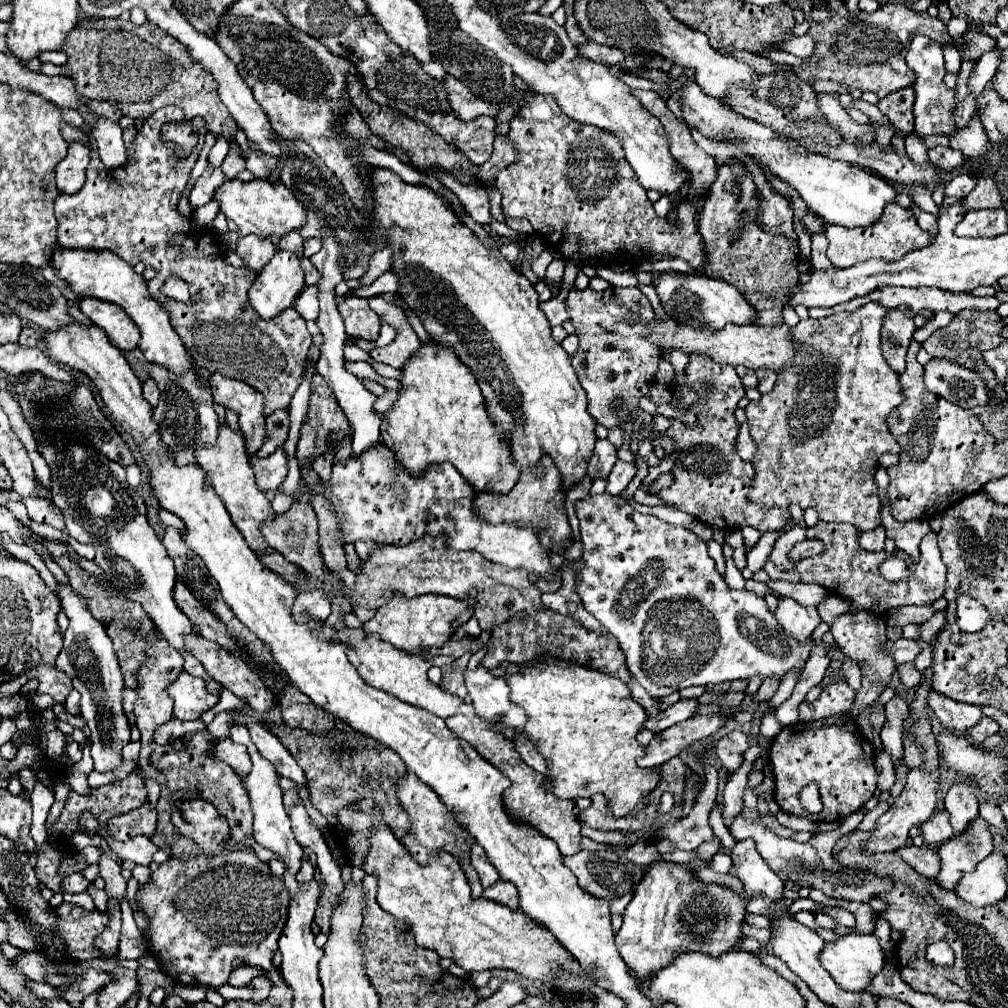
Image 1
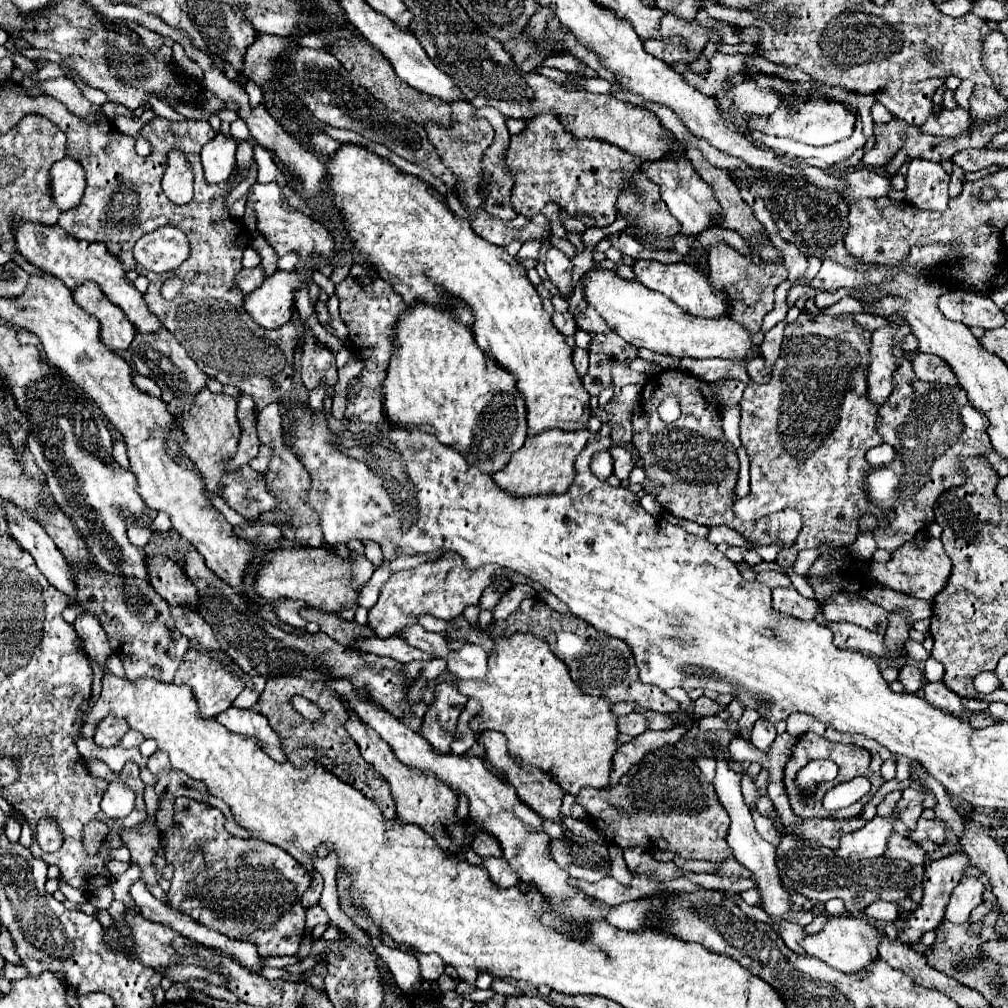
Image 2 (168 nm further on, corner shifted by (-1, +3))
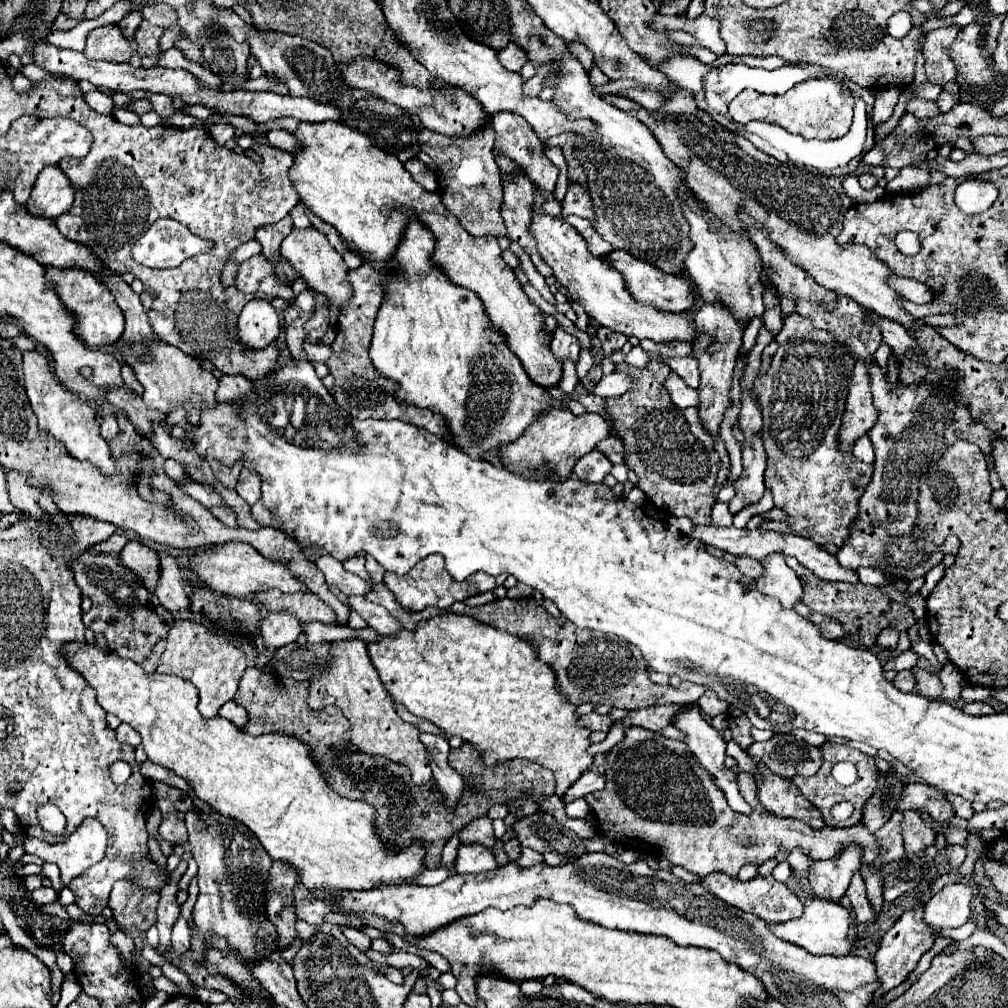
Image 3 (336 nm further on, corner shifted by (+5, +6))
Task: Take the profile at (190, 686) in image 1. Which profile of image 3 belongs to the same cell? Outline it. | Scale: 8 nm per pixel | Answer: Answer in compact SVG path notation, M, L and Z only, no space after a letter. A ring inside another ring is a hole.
M176 620L174 626L168 630L166 650L156 668L156 672L160 674L180 676L198 688L200 692L198 710L202 712L204 718L214 718L220 706L234 698L244 670L246 670L246 656L238 646L234 646L214 630L206 628L204 624L190 620Z

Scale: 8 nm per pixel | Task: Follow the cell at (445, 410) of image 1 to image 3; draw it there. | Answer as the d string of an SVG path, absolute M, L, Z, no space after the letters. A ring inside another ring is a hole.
M406 210L406 214L410 216L410 222L392 256L392 266L386 272L386 298L382 300L374 324L370 360L382 376L400 384L396 398L442 415L454 434L452 444L472 458L482 458L484 452L514 442L536 416L550 406L550 396L546 394L546 388L530 382L516 354L506 346L502 332L494 326L490 328L482 300L468 288L452 284L442 268L432 262L436 246L434 234L420 224L414 210Z

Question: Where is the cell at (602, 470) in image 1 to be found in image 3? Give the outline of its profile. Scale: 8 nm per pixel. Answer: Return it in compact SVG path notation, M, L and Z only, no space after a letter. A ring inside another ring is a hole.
M592 450L590 454L582 456L576 466L574 466L574 474L584 480L584 482L602 482L602 478L610 472L612 464L610 460L600 454L598 450Z

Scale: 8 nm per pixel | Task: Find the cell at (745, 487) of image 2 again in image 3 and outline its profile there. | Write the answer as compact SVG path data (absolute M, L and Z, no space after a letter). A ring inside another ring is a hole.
M717 501L712 508L712 524L714 526L732 526L732 514L728 504Z

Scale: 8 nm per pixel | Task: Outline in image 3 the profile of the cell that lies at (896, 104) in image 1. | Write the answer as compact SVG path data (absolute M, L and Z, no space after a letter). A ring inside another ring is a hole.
M958 25L932 30L926 34L926 76L932 84L944 86L954 80L954 64L948 58L948 46L960 31Z

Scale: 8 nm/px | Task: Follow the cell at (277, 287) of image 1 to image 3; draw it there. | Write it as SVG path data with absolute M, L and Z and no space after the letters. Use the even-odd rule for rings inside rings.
M252 300L238 316L238 338L244 348L262 350L280 332L280 316L268 300Z

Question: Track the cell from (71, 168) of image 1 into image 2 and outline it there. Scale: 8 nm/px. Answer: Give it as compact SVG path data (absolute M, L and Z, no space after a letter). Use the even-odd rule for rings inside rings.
M64 157L52 165L52 169L50 169L52 197L62 211L72 209L74 205L80 203L84 185L86 185L84 169L76 159Z

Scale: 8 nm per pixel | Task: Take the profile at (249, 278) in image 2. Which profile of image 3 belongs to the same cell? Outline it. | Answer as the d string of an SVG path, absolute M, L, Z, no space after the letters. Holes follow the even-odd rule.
M234 286L226 288L226 306L228 306L236 316L242 312L244 304L246 304L246 302L250 302L252 298L254 298L254 296L244 296L242 292L234 290Z

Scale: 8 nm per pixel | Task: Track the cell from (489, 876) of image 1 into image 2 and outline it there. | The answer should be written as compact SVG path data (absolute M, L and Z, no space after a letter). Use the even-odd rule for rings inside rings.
M478 831L478 833L476 833L476 837L474 837L474 841L472 841L472 849L474 849L478 855L482 855L482 857L498 857L498 855L502 855L500 845L494 841L494 837L490 837L490 835L484 833L484 831Z

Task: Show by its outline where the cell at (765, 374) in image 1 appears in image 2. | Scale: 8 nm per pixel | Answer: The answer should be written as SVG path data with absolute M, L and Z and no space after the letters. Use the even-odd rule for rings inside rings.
M786 321L774 325L770 331L766 331L764 341L760 343L760 357L766 361L766 365L774 365L776 359L780 357L780 343L782 343L784 327L786 327Z

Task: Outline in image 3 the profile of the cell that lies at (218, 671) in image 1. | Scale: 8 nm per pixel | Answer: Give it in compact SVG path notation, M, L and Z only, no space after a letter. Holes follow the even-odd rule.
M158 552L160 558L160 580L154 594L160 598L166 610L170 612L184 612L190 608L190 600L182 586L182 574L178 570L176 558L168 552Z

